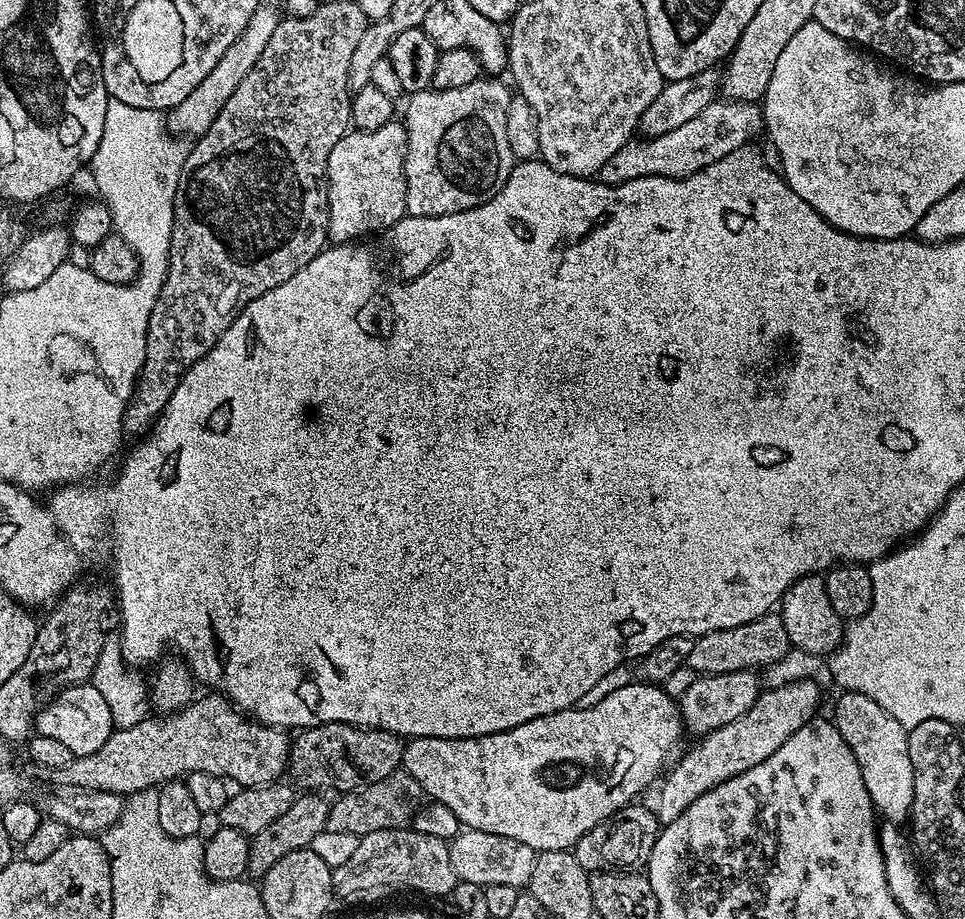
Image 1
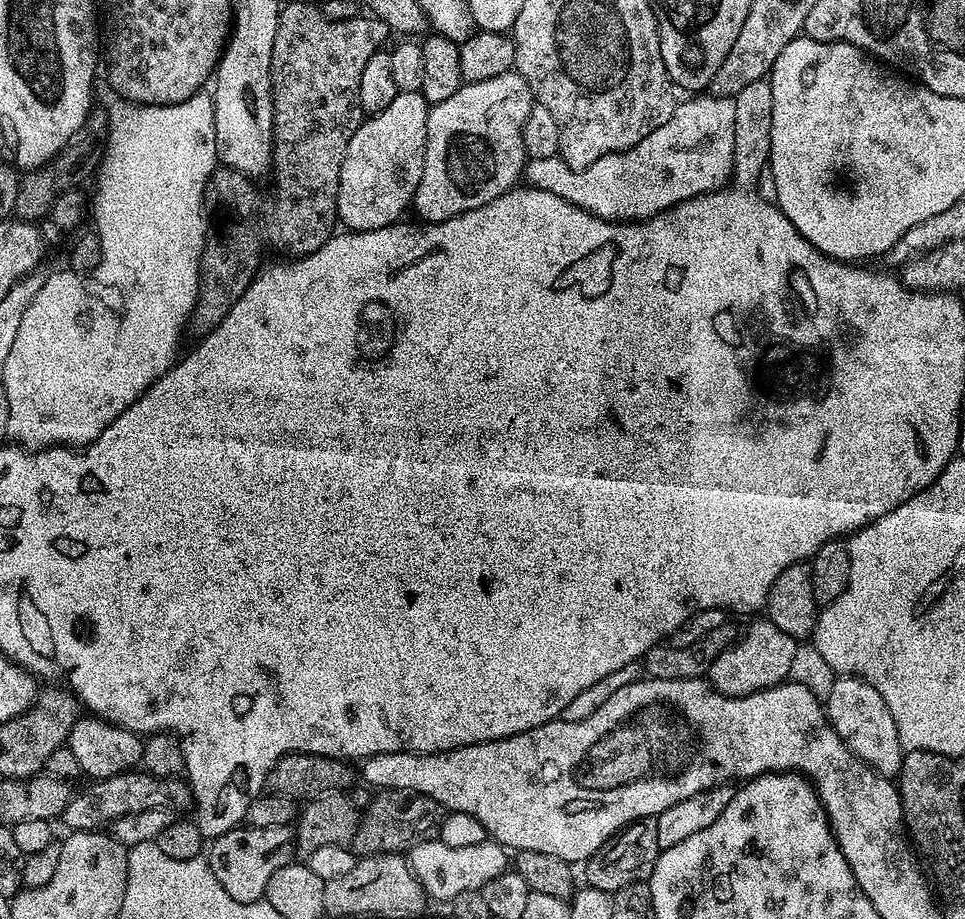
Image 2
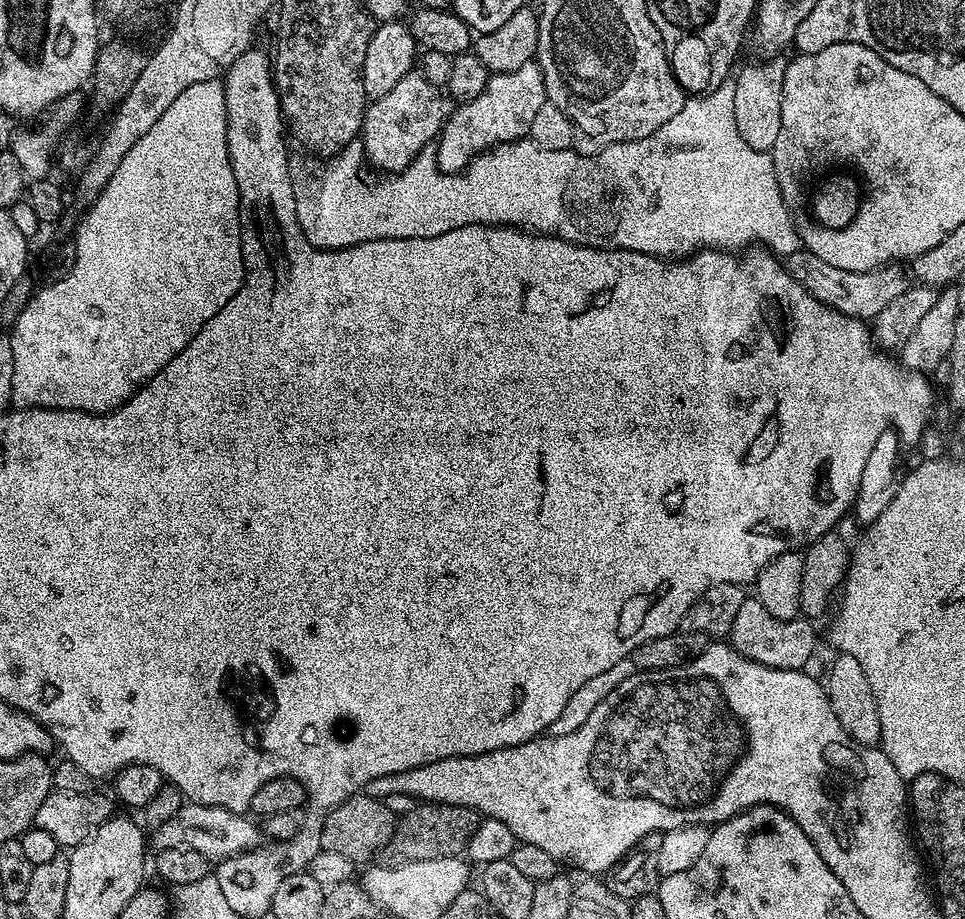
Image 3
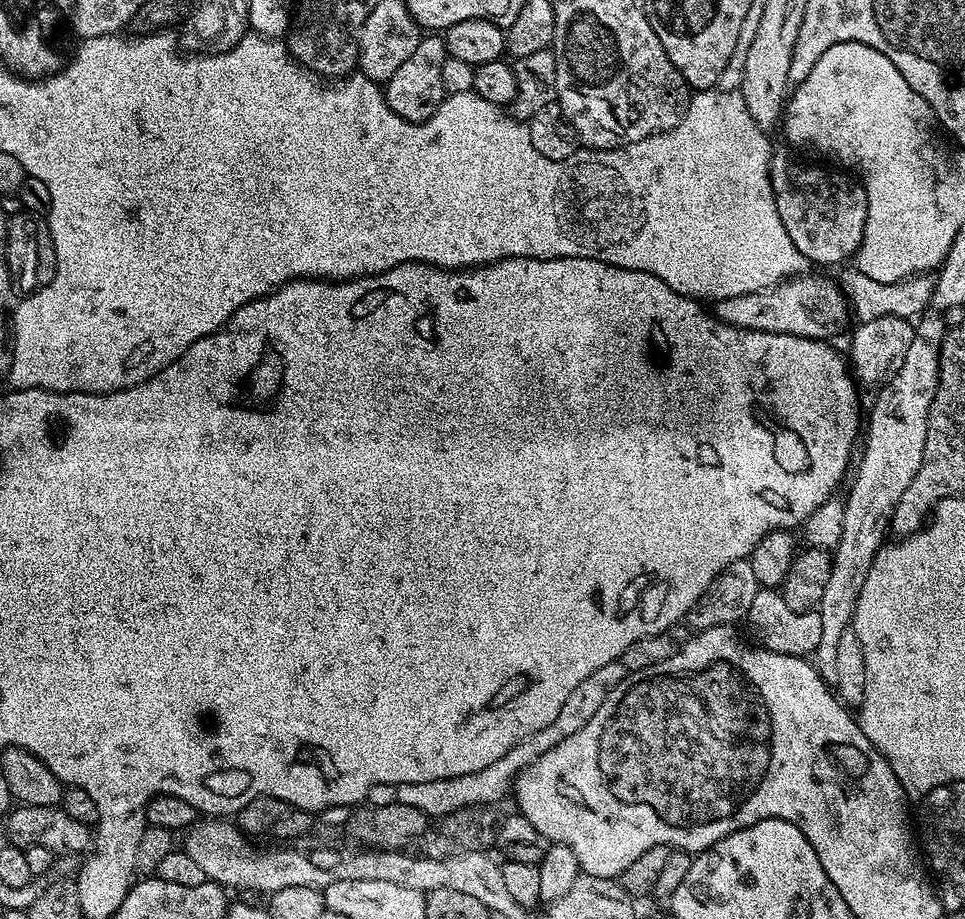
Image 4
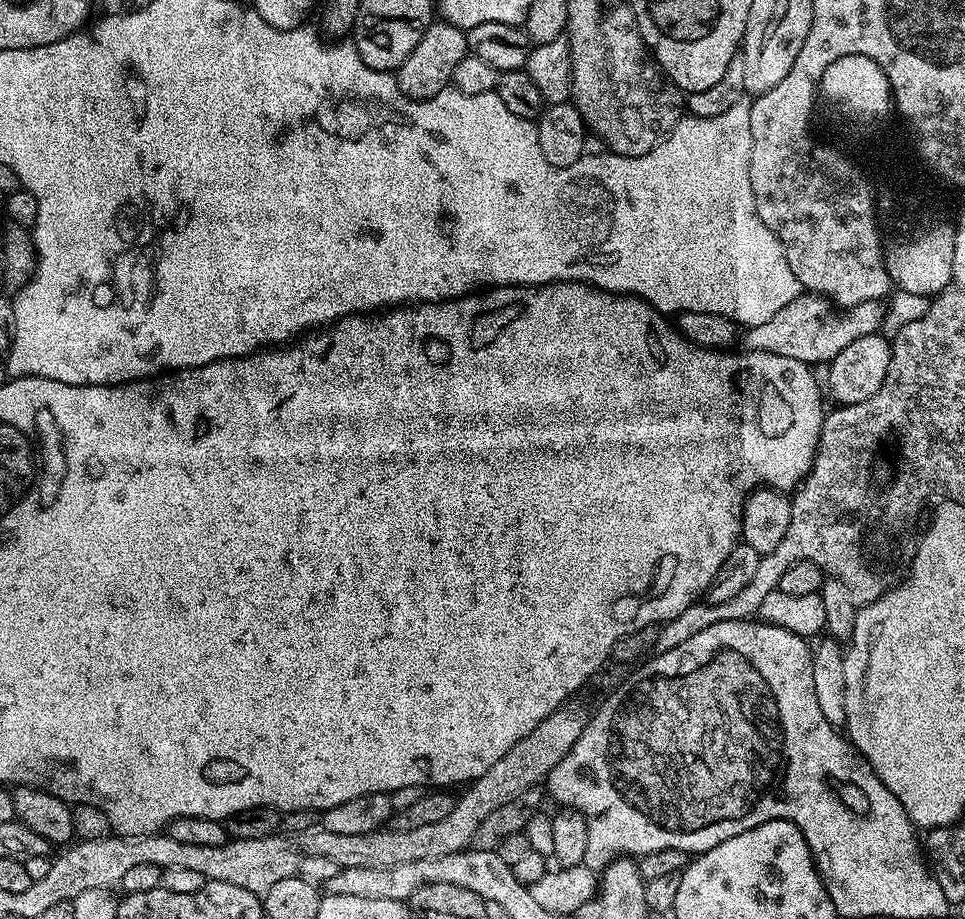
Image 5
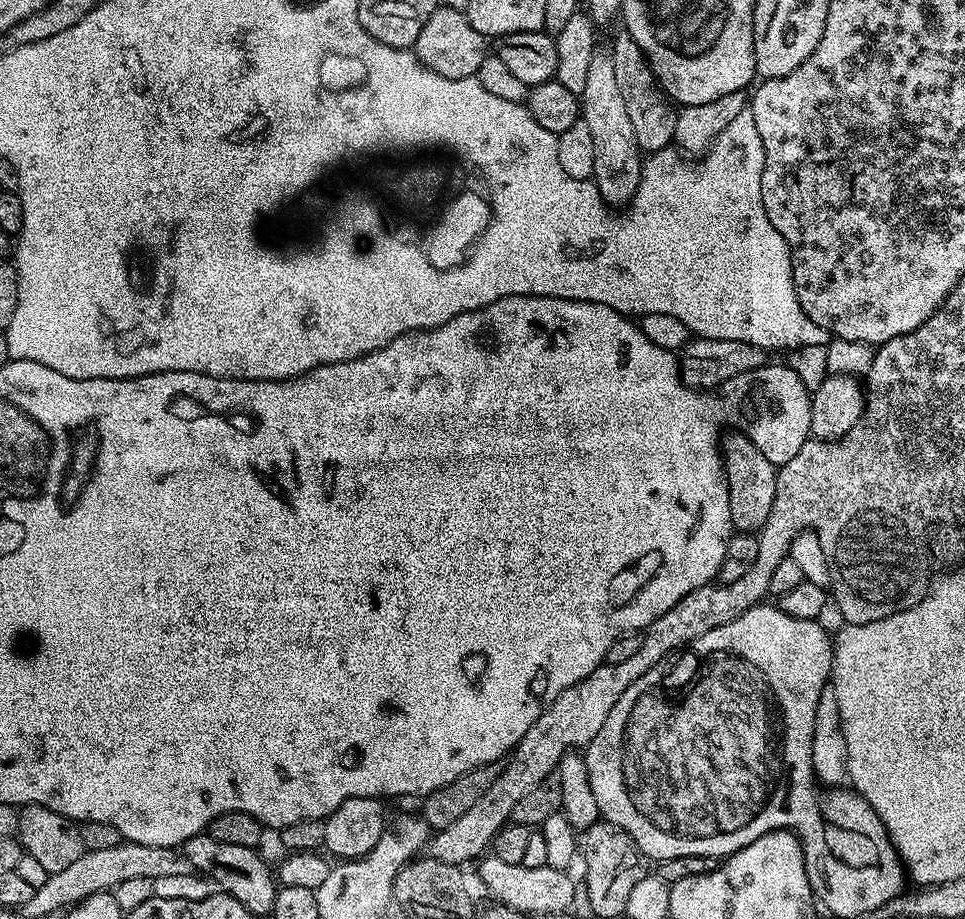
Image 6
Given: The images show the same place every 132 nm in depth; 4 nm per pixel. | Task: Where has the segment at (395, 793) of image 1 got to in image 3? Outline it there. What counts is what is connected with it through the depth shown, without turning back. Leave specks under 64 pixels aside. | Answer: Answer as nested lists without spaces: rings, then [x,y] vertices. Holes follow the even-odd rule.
[[[417,803],[415,808],[397,819],[390,842],[386,842],[386,846],[378,853],[379,863],[393,868],[399,864],[426,862],[430,858],[450,858],[467,853],[470,838],[474,830],[478,830],[481,819],[480,813],[466,806]]]

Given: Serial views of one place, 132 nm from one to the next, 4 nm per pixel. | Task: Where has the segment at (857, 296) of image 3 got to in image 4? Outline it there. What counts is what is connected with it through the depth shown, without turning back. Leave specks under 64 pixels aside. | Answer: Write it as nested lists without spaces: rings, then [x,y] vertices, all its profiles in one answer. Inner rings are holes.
[[[801,274],[785,279],[764,292],[717,300],[714,315],[723,324],[755,332],[794,334],[808,336],[812,340],[833,338],[847,326],[848,316],[850,320],[849,302],[835,279],[808,275]]]

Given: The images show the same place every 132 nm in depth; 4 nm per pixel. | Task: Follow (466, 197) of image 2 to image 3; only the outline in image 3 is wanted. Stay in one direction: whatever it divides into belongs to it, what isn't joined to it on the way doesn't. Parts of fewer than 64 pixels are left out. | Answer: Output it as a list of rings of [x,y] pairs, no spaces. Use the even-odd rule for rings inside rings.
[[[535,62],[526,66],[518,66],[518,70],[489,75],[486,90],[482,90],[482,94],[478,94],[478,98],[474,98],[474,102],[466,102],[453,107],[453,112],[451,109],[447,113],[444,126],[434,144],[438,166],[443,172],[463,172],[475,156],[480,156],[482,153],[496,148],[499,144],[525,139],[538,114],[538,109],[546,103],[547,99],[546,82],[542,78],[540,65]]]

